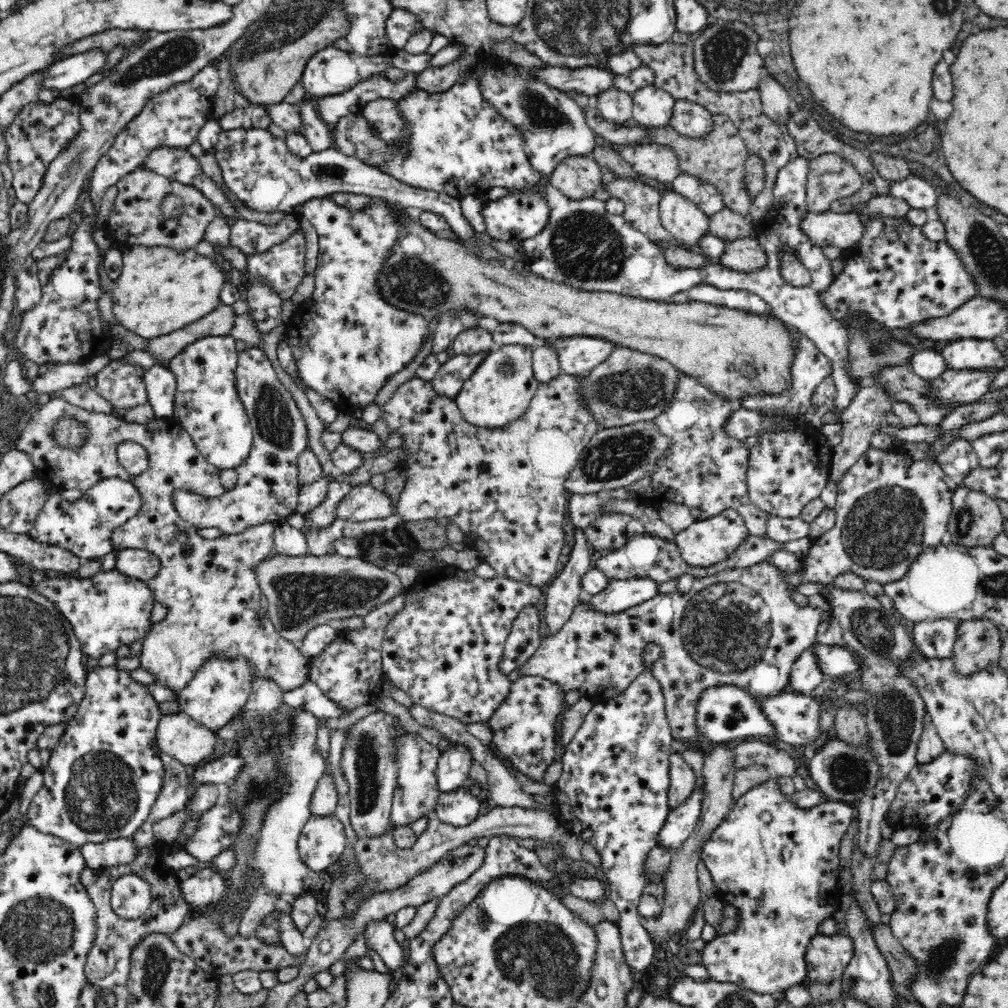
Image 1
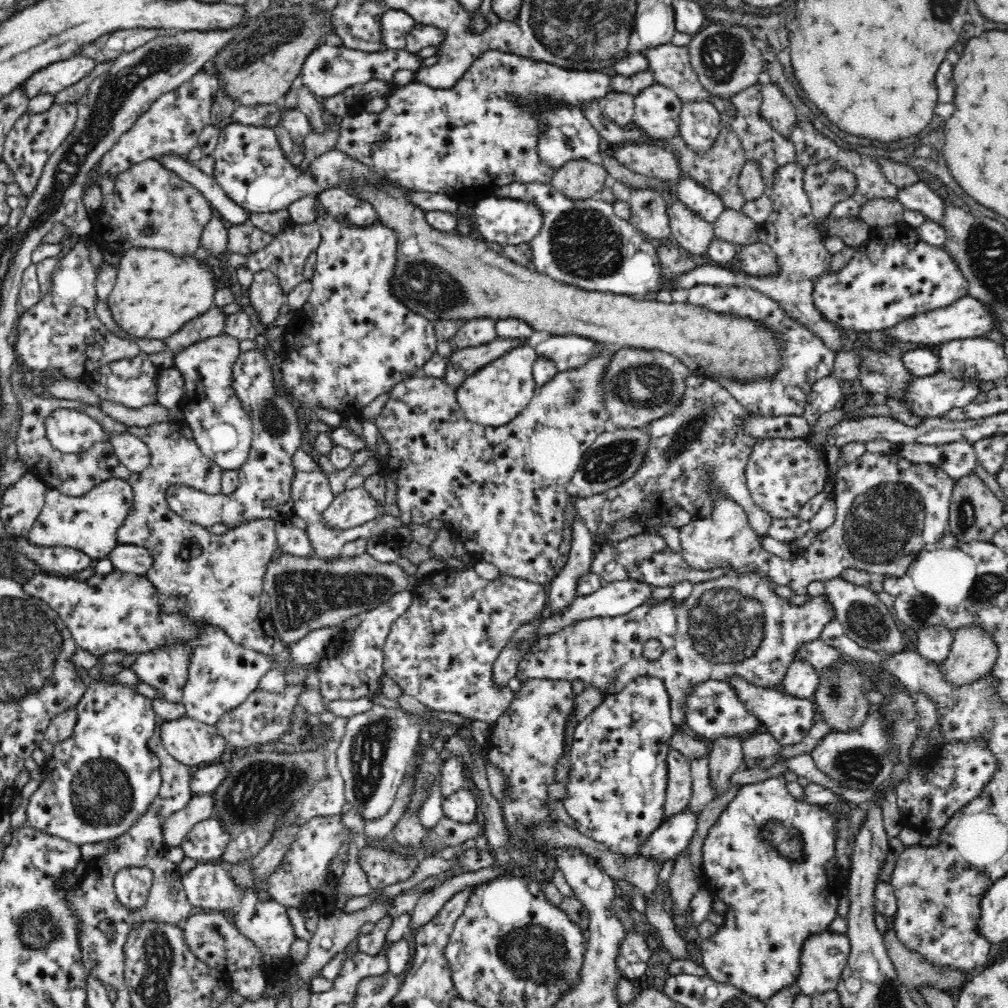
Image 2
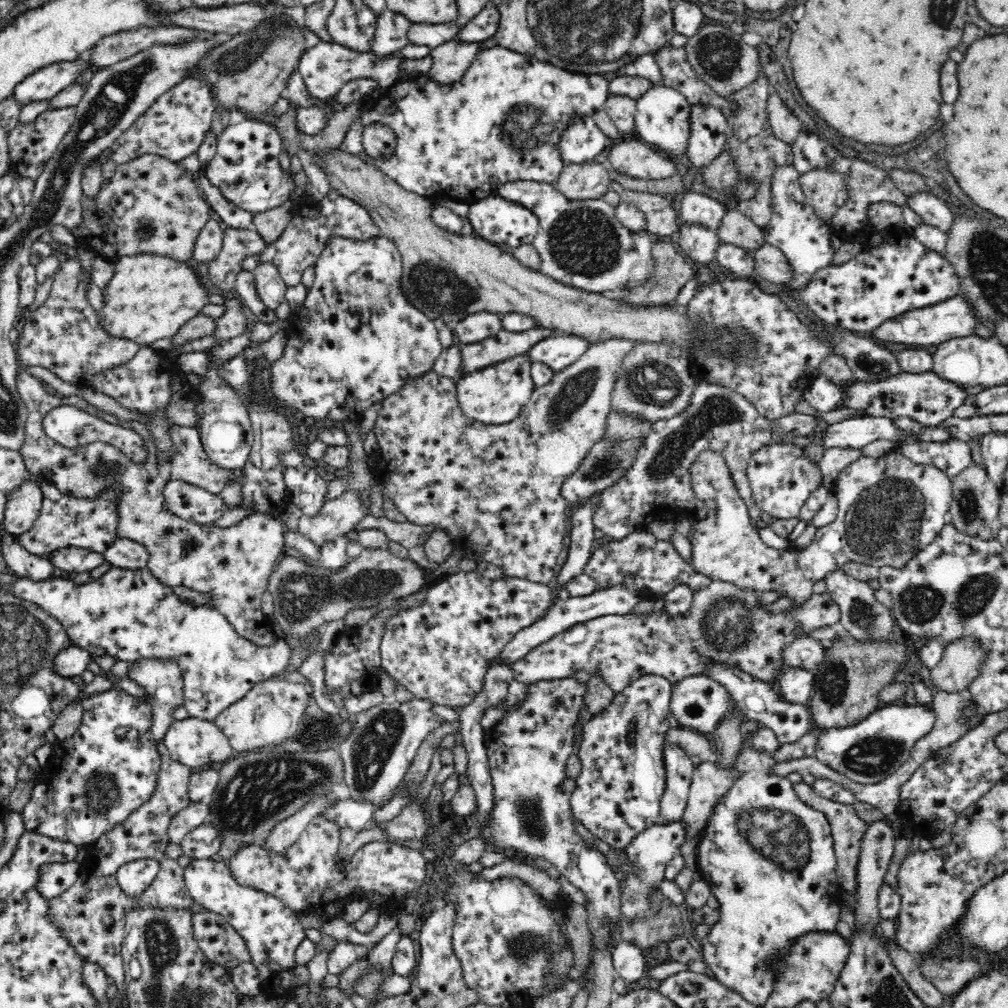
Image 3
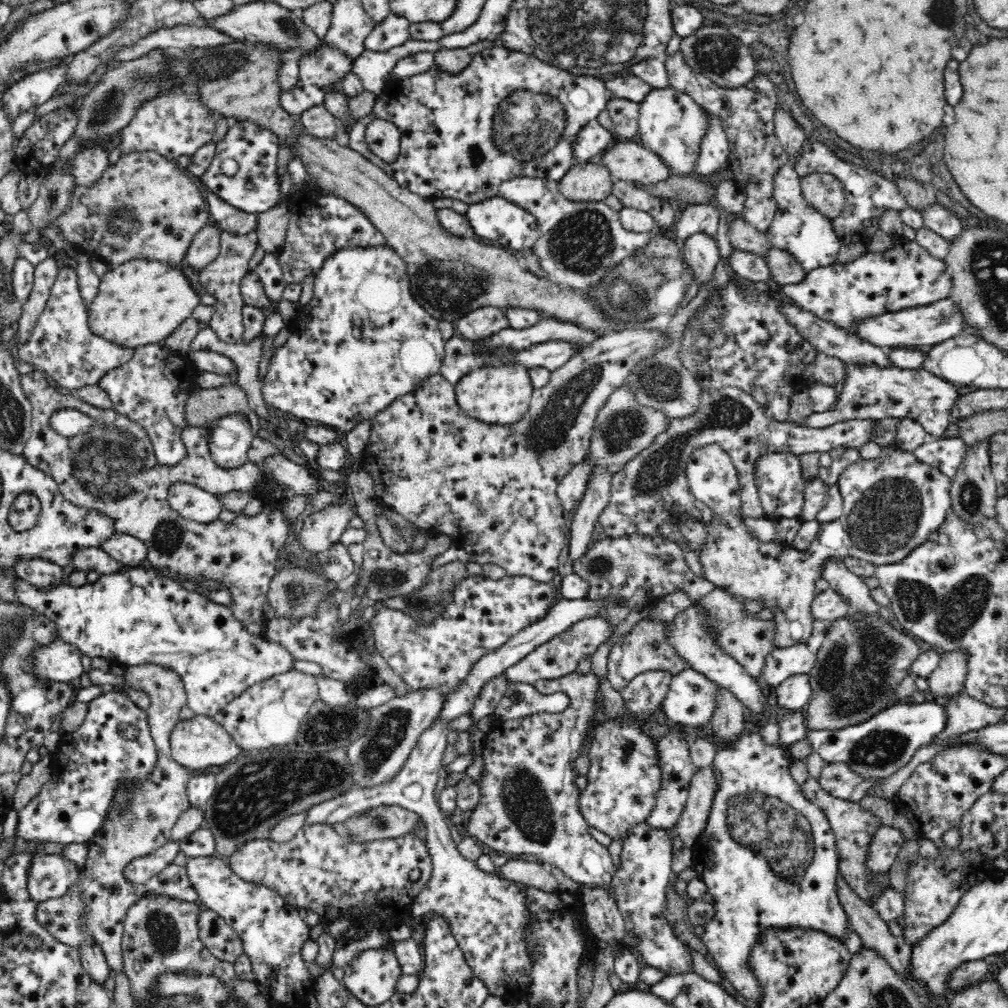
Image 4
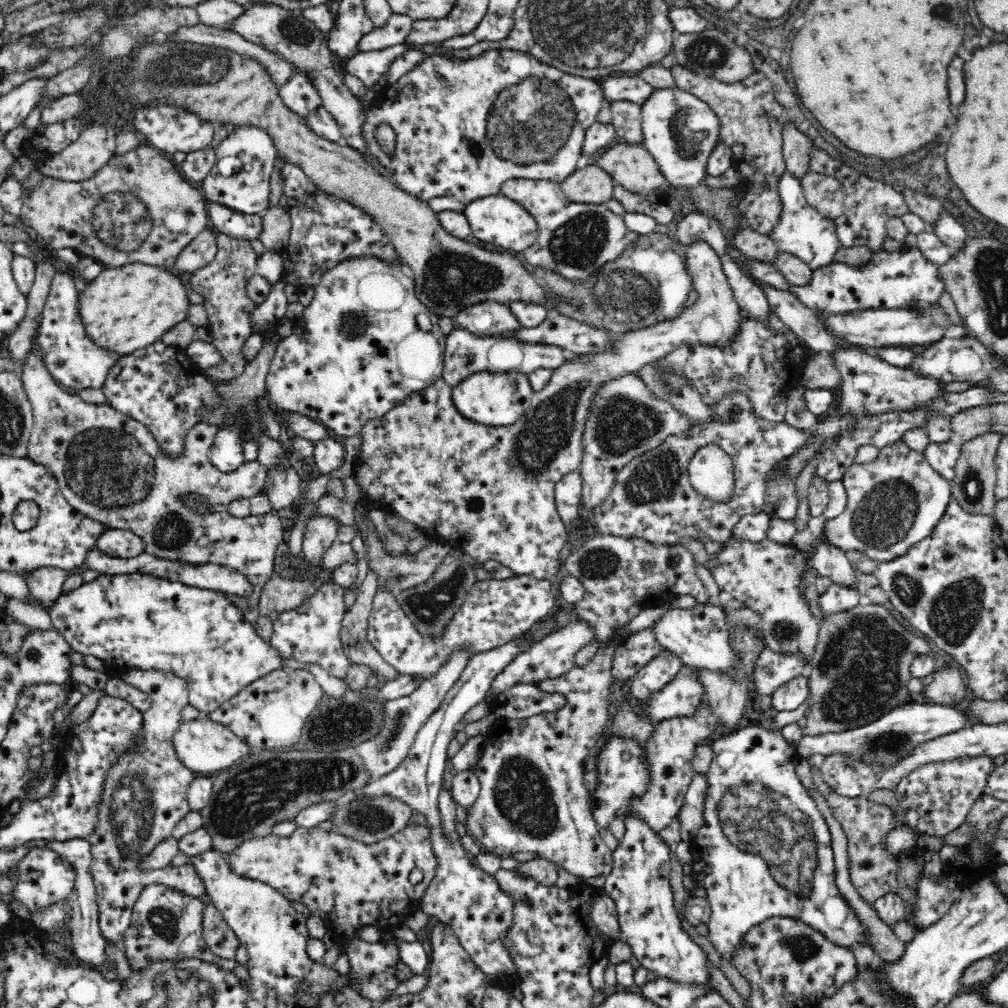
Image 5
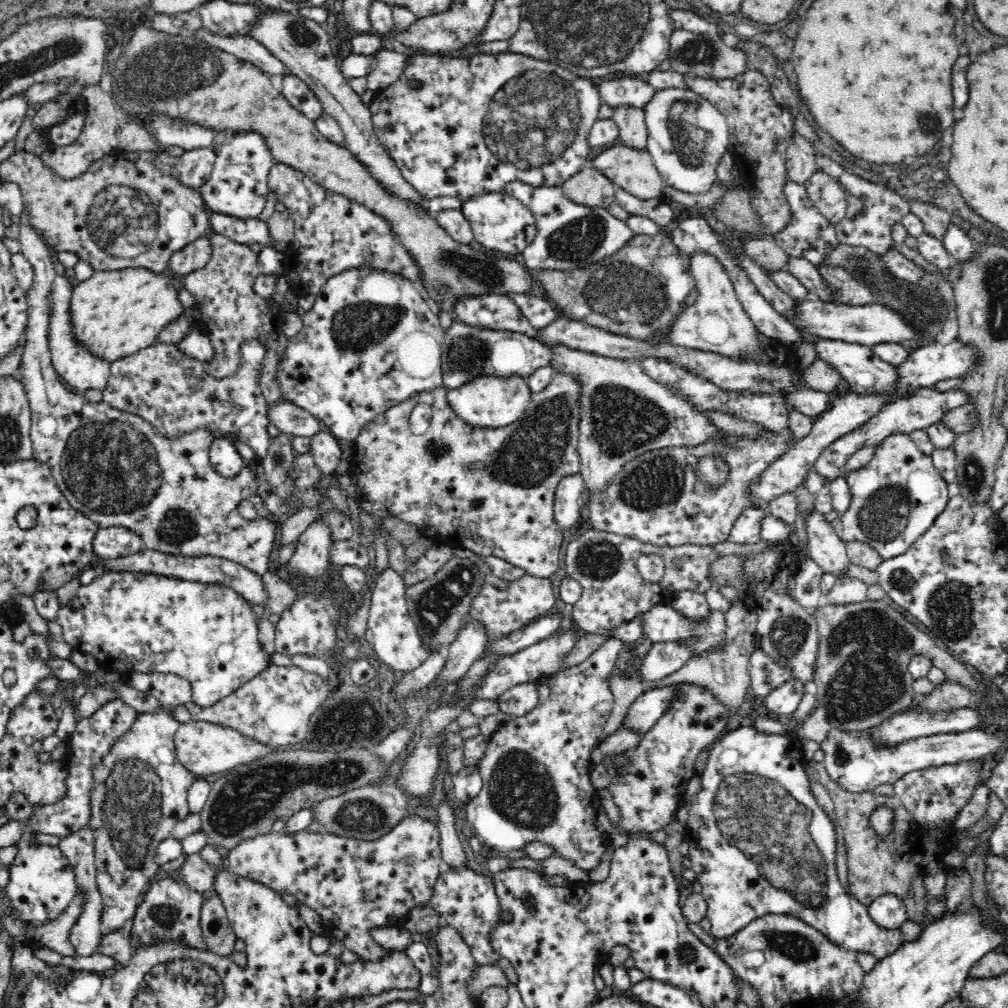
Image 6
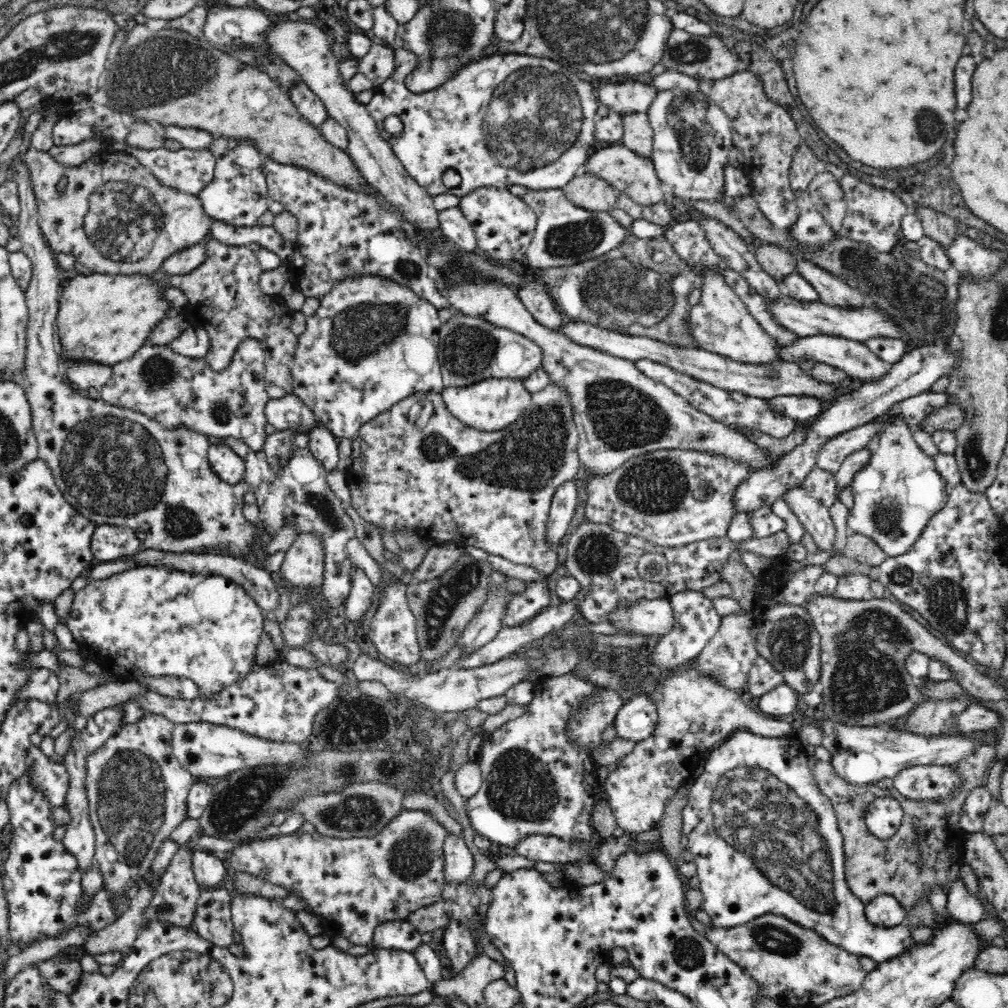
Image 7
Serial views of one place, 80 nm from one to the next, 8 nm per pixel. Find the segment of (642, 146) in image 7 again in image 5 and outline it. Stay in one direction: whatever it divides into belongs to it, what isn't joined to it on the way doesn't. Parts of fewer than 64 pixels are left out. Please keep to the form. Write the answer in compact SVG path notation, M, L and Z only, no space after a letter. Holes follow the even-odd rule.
M614 101L609 103L612 115L611 124L618 138L624 143L642 143L641 105L630 101Z

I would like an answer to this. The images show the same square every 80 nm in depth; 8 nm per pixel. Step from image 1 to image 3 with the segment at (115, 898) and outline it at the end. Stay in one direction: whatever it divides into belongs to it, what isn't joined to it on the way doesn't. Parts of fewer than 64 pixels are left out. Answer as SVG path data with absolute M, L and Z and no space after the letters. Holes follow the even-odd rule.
M154 859L137 860L122 865L116 872L116 880L126 897L137 899L152 884L158 870L160 865Z

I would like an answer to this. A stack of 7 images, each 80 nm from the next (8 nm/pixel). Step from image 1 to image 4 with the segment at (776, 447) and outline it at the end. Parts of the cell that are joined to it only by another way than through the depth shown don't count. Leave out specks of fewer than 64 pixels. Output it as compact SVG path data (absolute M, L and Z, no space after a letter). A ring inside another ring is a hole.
M770 450L754 462L754 483L758 489L758 499L771 520L798 518L805 501L805 488L812 479L802 472L799 455L787 450Z

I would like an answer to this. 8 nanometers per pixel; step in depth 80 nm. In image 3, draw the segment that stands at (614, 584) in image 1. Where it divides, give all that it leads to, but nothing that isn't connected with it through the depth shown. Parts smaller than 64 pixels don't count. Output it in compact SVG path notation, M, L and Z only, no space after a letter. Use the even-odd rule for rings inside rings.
M614 585L610 586L610 588L595 590L595 592L589 596L570 597L566 600L556 601L556 604L548 610L544 617L537 620L534 624L523 628L520 632L517 632L512 637L512 640L502 649L502 652L497 658L503 660L503 662L508 662L508 665L512 665L513 662L524 658L524 656L526 656L530 650L536 648L538 644L542 644L542 642L554 638L557 634L560 634L575 625L581 625L593 618L632 613L634 606L638 606L645 598L646 597L641 594L638 588L628 585Z

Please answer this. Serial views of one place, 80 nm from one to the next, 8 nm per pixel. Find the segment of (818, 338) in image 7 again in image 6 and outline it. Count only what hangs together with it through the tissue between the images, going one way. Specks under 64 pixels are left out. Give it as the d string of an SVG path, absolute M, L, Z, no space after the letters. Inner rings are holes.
M822 339L816 344L816 350L817 356L824 362L831 364L846 380L848 392L854 393L854 395L878 395L878 397L886 395L884 405L888 405L902 399L909 399L922 390L922 388L911 390L911 388L899 386L897 367L882 360L872 349L866 346Z

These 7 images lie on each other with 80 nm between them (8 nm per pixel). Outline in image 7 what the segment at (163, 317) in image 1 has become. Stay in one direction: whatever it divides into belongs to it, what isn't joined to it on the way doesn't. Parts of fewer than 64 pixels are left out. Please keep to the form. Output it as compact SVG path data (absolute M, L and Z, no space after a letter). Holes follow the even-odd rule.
M78 274L64 282L60 294L59 313L56 319L56 339L63 356L77 360L91 360L111 367L130 358L142 346L150 344L153 328L173 312L171 302L165 298L166 288L158 285L148 274Z

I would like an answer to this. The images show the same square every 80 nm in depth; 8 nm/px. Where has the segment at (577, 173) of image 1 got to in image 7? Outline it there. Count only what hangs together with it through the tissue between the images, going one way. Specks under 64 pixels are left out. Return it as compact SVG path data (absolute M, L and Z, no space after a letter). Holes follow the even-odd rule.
M583 170L561 189L574 205L592 211L615 208L619 193L603 178Z

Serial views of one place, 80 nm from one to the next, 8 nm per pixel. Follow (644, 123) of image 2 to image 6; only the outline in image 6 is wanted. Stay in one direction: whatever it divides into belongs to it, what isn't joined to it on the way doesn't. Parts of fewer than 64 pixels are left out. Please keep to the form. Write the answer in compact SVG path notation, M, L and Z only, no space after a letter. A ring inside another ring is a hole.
M688 89L658 90L644 106L643 111L648 132L646 149L666 185L689 195L708 194L709 188L717 181L716 164L720 156L731 150L728 142L729 127L725 116L710 101Z

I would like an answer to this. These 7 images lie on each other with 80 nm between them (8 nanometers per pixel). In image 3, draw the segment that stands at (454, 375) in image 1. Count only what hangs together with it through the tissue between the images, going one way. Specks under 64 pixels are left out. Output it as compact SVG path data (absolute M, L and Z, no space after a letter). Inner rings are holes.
M537 327L520 334L512 334L506 330L498 332L496 336L474 344L460 345L462 368L458 370L458 377L480 370L485 366L506 360L516 354L528 352L538 341L546 339L552 331Z

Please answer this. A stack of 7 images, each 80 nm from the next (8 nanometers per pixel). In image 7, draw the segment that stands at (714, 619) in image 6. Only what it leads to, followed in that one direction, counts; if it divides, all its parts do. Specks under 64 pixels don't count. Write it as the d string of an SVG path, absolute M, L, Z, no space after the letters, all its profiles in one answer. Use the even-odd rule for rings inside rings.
M640 600L630 610L618 610L609 616L614 626L624 630L632 630L633 634L666 636L675 625L674 608L670 600Z

